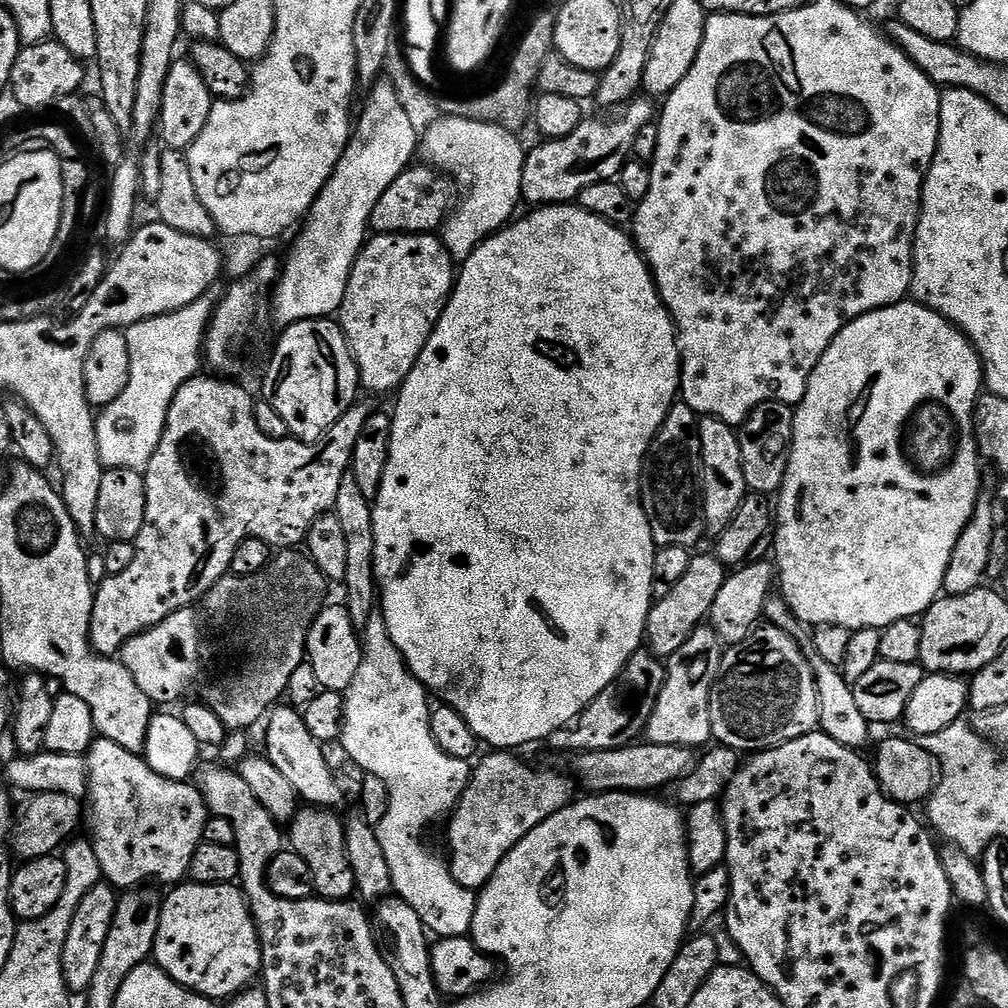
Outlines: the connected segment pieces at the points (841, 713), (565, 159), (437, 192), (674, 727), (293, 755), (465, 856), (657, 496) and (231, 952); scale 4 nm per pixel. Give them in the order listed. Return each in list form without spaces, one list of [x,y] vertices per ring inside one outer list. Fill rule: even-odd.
[[[780,594],[769,596],[764,607],[763,619],[767,623],[773,624],[778,630],[790,634],[790,638],[794,638],[794,642],[798,642],[798,646],[804,651],[804,657],[810,662],[818,690],[819,731],[834,738],[834,742],[842,742],[842,746],[853,750],[863,749],[862,746],[867,742],[868,731],[870,731],[868,720],[862,714],[862,710],[858,710],[858,702],[854,702],[854,690],[848,683],[848,679],[844,677],[843,671],[839,667],[831,665],[830,662],[826,662],[825,658],[818,654],[809,625],[792,613],[790,606]]]
[[[637,95],[615,113],[613,120],[592,120],[585,118],[566,138],[545,139],[536,149],[529,151],[524,158],[522,170],[521,197],[532,206],[546,204],[567,204],[575,201],[594,182],[615,180],[622,166],[632,156],[634,138],[638,138],[642,126],[653,123],[658,108],[647,95]]]
[[[409,166],[402,175],[394,178],[390,190],[386,190],[382,198],[378,198],[378,206],[374,206],[370,225],[373,233],[432,234],[448,219],[458,196],[453,181],[431,166],[416,167]]]
[[[701,626],[694,630],[694,634],[690,634],[690,642],[686,642],[686,646],[667,657],[662,694],[658,694],[654,714],[650,714],[646,729],[647,743],[686,746],[696,750],[699,744],[707,745],[712,740],[710,690],[716,681],[725,651],[720,635],[711,626]]]
[[[284,707],[273,708],[266,720],[268,729],[264,732],[264,744],[268,747],[266,749],[268,761],[278,766],[282,778],[289,780],[290,786],[294,786],[297,797],[305,805],[329,810],[339,809],[339,804],[344,800],[344,792],[336,781],[339,780],[337,773],[326,766],[322,756],[323,745],[317,743],[314,734],[310,734],[310,730],[306,730],[303,715],[295,707]]]
[[[492,750],[487,754],[484,761],[481,759],[473,767],[470,782],[447,821],[447,855],[452,873],[459,884],[473,890],[483,888],[494,870],[498,870],[498,862],[502,862],[534,826],[546,822],[546,818],[558,814],[558,810],[574,800],[571,775],[535,768],[519,760],[516,757],[519,755],[512,750]]]
[[[673,404],[658,434],[652,439],[648,458],[644,462],[644,476],[640,479],[640,501],[644,504],[657,549],[682,546],[692,550],[706,536],[700,416],[689,404]]]
[[[181,882],[171,889],[169,896],[163,897],[160,905],[160,921],[158,922],[158,938],[156,939],[156,951],[154,953],[154,963],[161,968],[164,973],[174,982],[178,982],[182,987],[190,992],[197,992],[199,996],[206,996],[209,1000],[217,1002],[227,1001],[239,995],[240,992],[248,988],[253,983],[252,980],[261,975],[264,963],[262,962],[262,950],[260,949],[260,935],[256,929],[256,923],[252,917],[252,912],[248,909],[248,897],[236,884],[193,884],[191,882]]]

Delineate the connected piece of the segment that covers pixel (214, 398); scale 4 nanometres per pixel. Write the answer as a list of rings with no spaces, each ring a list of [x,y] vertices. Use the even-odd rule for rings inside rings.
[[[197,374],[191,380],[185,382],[178,390],[178,394],[174,394],[174,402],[170,402],[170,410],[166,418],[164,433],[158,442],[158,450],[154,450],[154,454],[144,472],[146,518],[142,522],[142,530],[138,534],[138,538],[134,541],[136,546],[134,562],[130,562],[129,568],[122,570],[122,574],[105,575],[103,577],[104,581],[101,584],[99,581],[95,585],[92,598],[92,617],[90,618],[90,638],[92,639],[92,649],[100,653],[101,656],[115,657],[124,649],[124,643],[127,640],[134,638],[140,632],[146,632],[158,626],[160,622],[170,618],[170,614],[174,614],[183,608],[193,607],[197,603],[195,600],[203,601],[207,597],[208,591],[223,576],[229,575],[234,550],[238,550],[241,542],[247,540],[249,536],[256,536],[259,540],[265,540],[274,550],[296,550],[288,548],[296,548],[299,544],[301,547],[307,541],[310,526],[314,526],[316,519],[319,516],[331,513],[335,509],[338,486],[342,486],[342,478],[349,475],[354,446],[358,442],[358,434],[362,434],[362,426],[370,415],[370,408],[367,408],[363,402],[357,402],[346,410],[346,414],[342,414],[342,418],[337,424],[330,426],[330,430],[326,430],[322,439],[315,442],[305,442],[295,438],[287,440],[266,438],[266,434],[262,434],[262,430],[258,430],[254,399],[252,400],[251,394],[242,385],[236,384],[240,382],[233,382],[228,378],[217,378],[212,374],[204,375]]]

